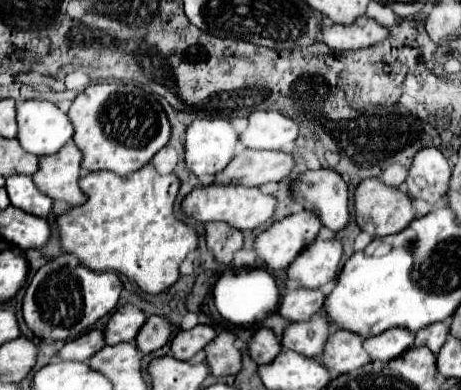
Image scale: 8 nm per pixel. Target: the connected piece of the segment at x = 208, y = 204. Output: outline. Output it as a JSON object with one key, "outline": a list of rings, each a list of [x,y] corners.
{"outline":[[[211,183],[205,187],[197,187],[183,201],[183,211],[189,217],[201,223],[225,221],[225,223],[231,223],[231,227],[235,225],[235,229],[241,229],[241,231],[257,229],[259,225],[263,225],[273,217],[275,209],[277,209],[277,197],[263,193],[259,187],[245,187],[245,185],[231,185],[231,183],[221,183],[221,185]]]}

